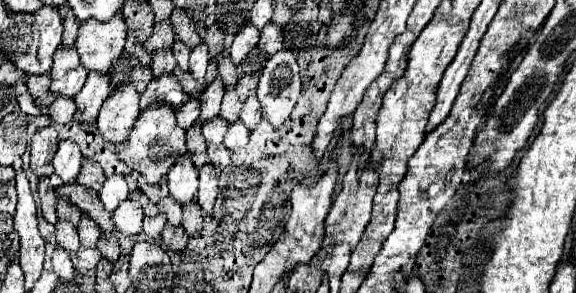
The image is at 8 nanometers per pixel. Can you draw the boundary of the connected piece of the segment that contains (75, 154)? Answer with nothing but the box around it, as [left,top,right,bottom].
[53,140,83,184]

